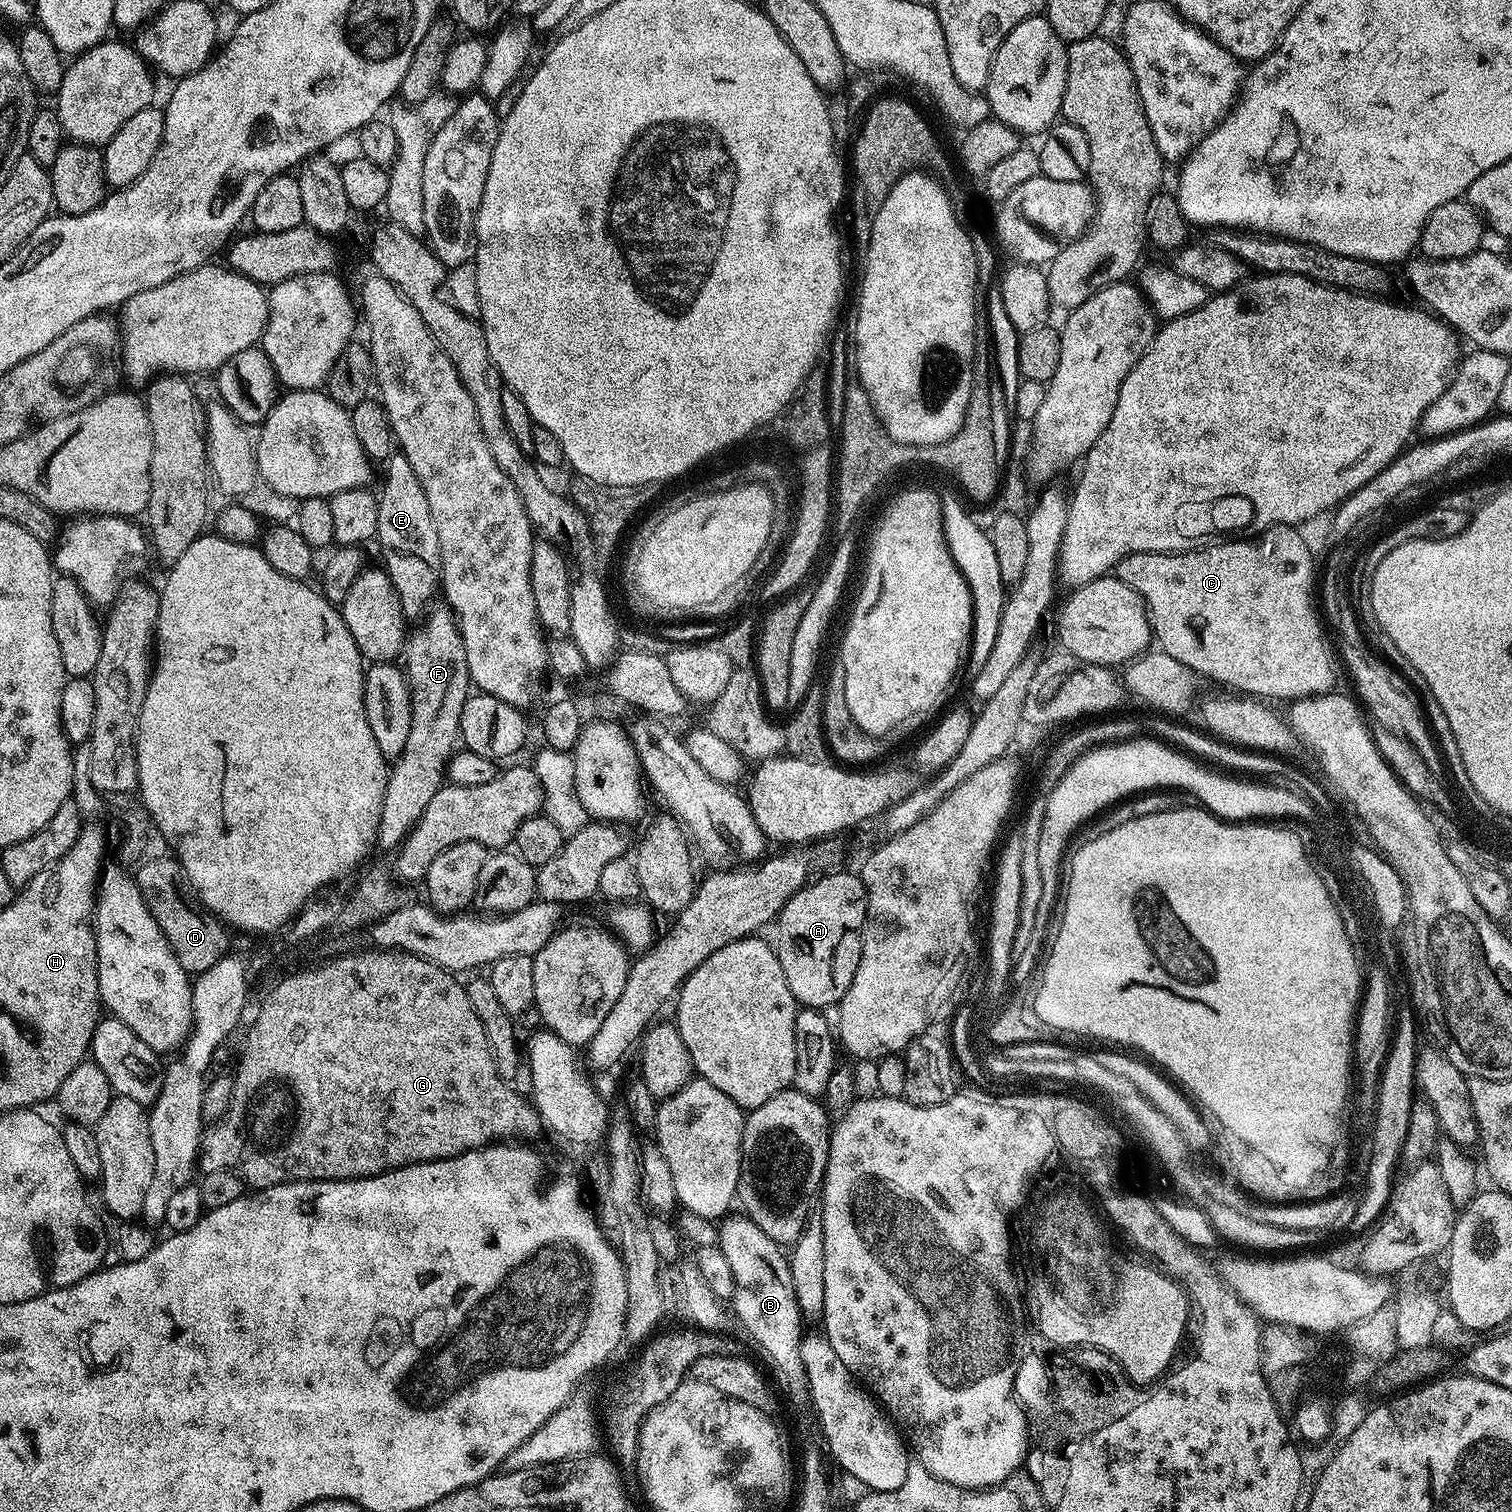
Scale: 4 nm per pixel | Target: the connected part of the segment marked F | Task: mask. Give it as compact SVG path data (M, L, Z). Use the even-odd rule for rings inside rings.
M447 607L438 608L428 626L418 636L407 639L402 656L412 691L410 735L406 738L406 746L402 746L402 754L395 757L391 765L375 839L377 845L391 850L399 849L418 818L422 818L422 810L426 810L430 798L442 787L442 773L460 740L462 706L466 706L470 695L466 650L456 629L456 618Z

